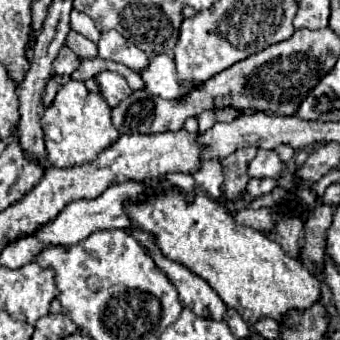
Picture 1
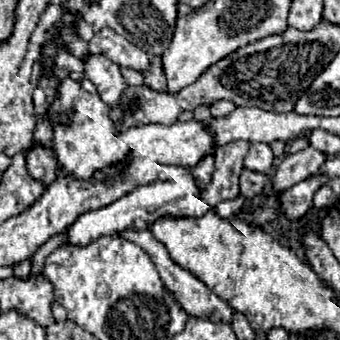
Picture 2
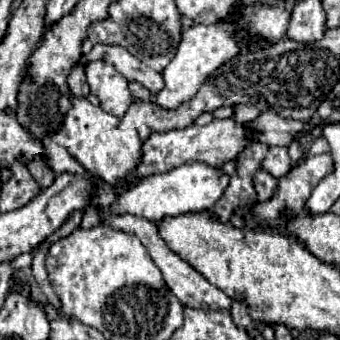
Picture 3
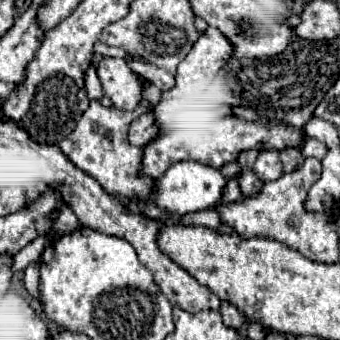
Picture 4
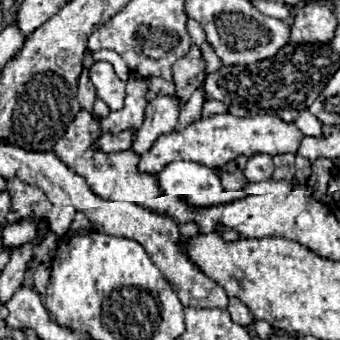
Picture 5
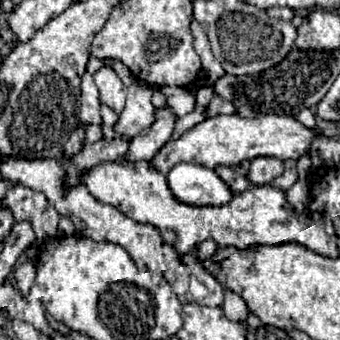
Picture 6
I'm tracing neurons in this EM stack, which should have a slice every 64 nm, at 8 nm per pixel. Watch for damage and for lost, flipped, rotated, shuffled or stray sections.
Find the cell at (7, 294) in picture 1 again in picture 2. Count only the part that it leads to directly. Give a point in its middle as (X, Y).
(34, 295)

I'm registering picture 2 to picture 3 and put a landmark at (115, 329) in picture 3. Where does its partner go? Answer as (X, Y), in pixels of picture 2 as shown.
(114, 338)

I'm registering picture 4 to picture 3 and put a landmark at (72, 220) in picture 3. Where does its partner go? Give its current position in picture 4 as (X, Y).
(63, 223)

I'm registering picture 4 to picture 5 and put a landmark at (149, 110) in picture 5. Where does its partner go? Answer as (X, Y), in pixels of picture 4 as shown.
(159, 110)

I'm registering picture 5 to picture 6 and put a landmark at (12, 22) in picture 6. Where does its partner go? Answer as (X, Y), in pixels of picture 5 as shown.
(10, 20)

